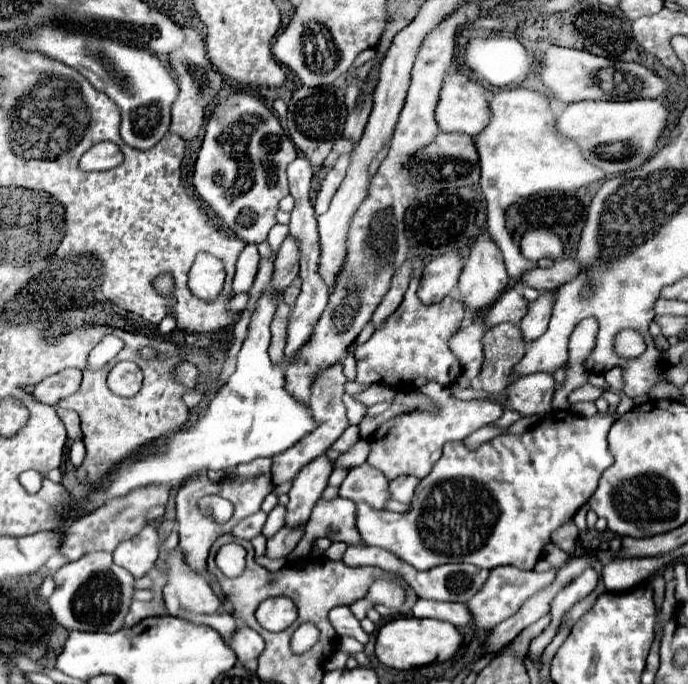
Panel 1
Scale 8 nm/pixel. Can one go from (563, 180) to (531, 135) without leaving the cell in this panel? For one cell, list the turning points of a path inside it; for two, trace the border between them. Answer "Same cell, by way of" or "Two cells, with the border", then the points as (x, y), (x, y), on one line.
Same cell, by way of (551, 158)

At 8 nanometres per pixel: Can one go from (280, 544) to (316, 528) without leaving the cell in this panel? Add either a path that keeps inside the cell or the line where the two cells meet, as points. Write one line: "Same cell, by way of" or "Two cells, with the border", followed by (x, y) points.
Two cells, with the border (289, 558), (292, 553), (292, 550), (296, 548), (298, 542), (300, 542), (300, 540), (302, 540), (302, 538), (304, 537), (305, 525)

